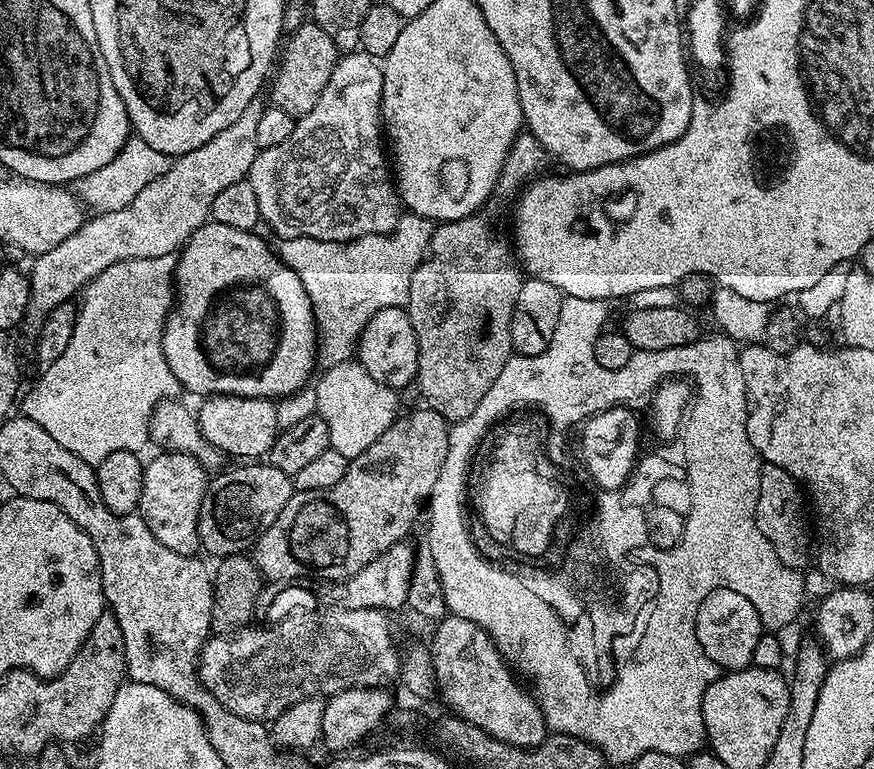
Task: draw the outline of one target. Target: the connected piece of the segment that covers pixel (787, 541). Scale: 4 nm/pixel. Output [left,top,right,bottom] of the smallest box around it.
[755,464,812,570]

